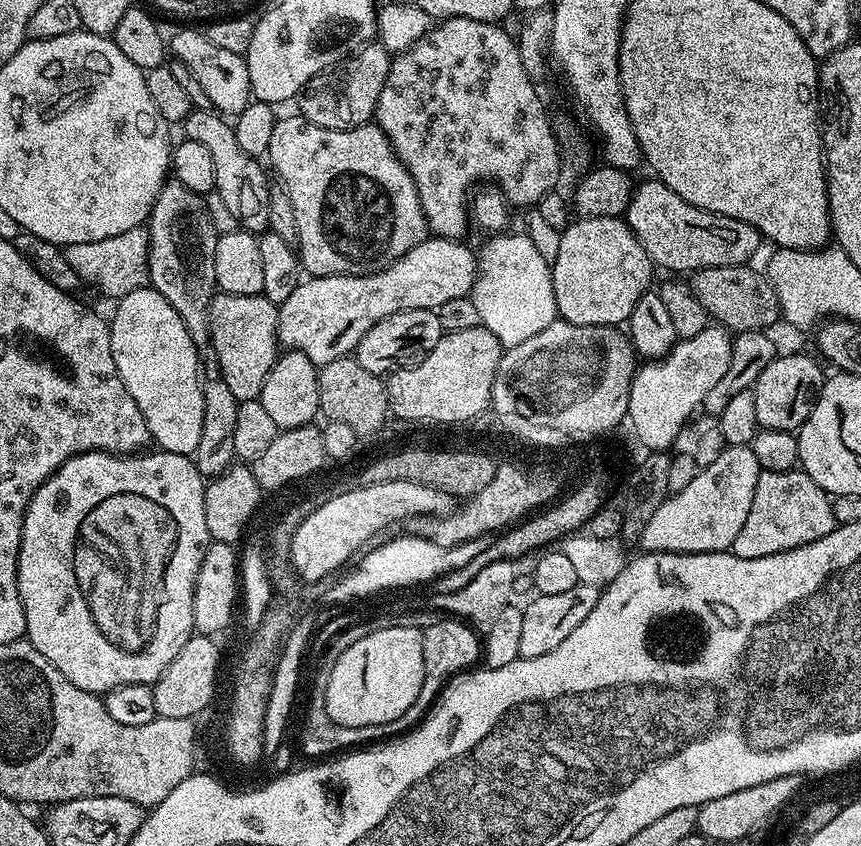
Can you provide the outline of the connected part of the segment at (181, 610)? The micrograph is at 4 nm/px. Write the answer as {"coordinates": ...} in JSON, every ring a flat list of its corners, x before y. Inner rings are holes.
{"coordinates":[[148,450,143,454,127,456,114,456,111,452,83,452,68,459,49,480,38,486,30,498,28,509,24,512,22,542,16,559,18,590,26,614,26,639,34,646,34,650,38,650,38,654,42,654,42,658,46,658,46,662,62,670,62,674,66,674,74,686,87,692,107,694,127,684,155,685,170,662,174,662,178,650,182,650,182,646,186,646,186,642,194,635,192,607,196,579,202,566,204,549,210,543,204,505,205,487,205,477,200,475,192,456,163,450]]}

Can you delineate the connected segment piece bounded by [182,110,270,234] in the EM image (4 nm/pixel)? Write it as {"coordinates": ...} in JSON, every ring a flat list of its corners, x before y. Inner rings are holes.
{"coordinates":[[193,110,184,120,182,131,187,139,202,142,202,146,206,146,206,150,210,150,210,155,214,161,219,203,224,204,230,210,237,225,243,231,253,234,263,234,269,231,269,173,257,157,246,154,246,150,242,150,242,146,238,146,235,127,215,110],[263,167,266,173,264,173]]}

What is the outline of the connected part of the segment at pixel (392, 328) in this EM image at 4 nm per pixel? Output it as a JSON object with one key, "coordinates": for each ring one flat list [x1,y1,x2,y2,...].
{"coordinates":[[402,310,398,314,390,314,390,318,382,318,382,322,374,322,374,326,370,326,366,334,362,334,362,342,358,342,354,358,366,370,370,370,370,374,383,377,395,372,397,368,406,368,426,359,430,350,438,346,445,332,439,324,439,314,436,310]]}

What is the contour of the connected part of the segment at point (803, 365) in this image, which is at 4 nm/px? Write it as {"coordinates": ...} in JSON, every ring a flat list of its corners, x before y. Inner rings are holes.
{"coordinates":[[792,352,789,356,773,356,751,387,757,425,760,428,795,433,806,422,806,418,810,418,810,410,814,410,825,379,826,372,820,369,812,356,803,356,800,352]]}

